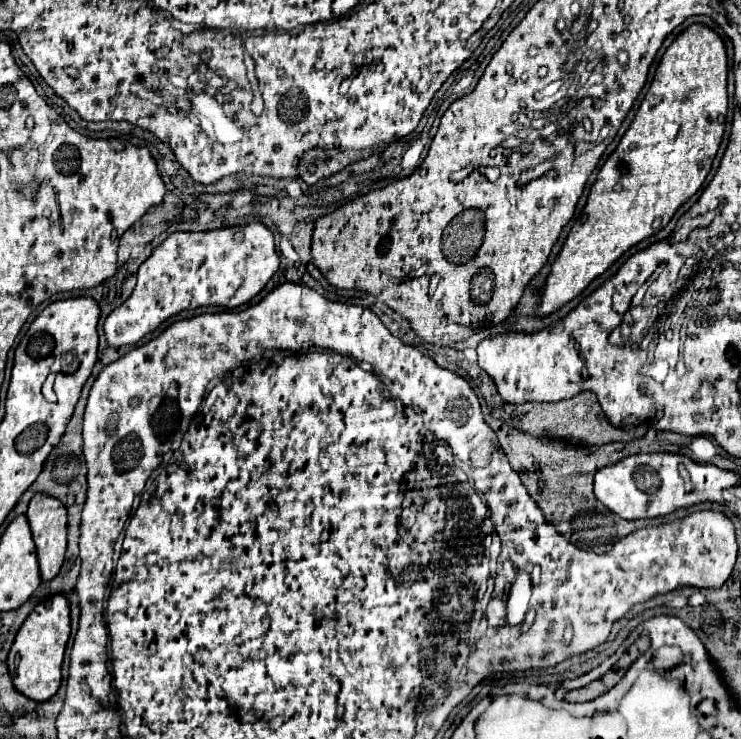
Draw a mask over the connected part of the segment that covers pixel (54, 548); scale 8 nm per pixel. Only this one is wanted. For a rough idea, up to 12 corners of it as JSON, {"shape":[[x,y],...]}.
{"shape":[[35,494],[27,518],[45,582],[67,546],[67,508]]}

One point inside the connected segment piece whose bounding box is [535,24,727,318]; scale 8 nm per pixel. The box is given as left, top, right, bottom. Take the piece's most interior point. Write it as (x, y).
(664, 157)

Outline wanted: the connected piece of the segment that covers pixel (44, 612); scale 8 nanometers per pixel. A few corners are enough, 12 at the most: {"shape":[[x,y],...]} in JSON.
{"shape":[[63,594],[41,600],[11,646],[15,688],[45,702],[61,686],[71,632]]}

